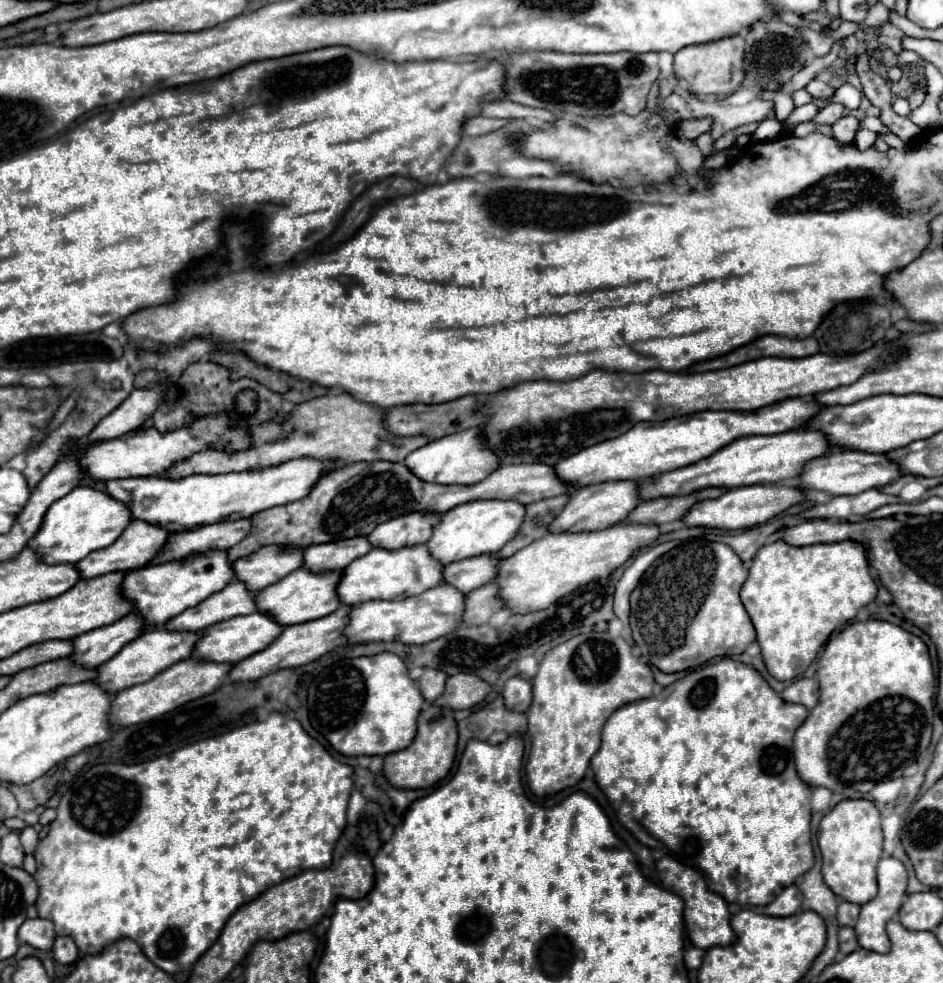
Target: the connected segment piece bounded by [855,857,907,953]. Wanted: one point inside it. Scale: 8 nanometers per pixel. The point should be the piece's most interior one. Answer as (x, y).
(891, 875)

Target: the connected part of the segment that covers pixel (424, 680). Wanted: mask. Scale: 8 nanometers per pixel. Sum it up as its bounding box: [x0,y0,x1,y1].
[419,669,447,701]

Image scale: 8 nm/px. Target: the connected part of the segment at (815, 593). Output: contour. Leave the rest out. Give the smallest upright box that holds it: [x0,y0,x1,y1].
[741,541,877,681]

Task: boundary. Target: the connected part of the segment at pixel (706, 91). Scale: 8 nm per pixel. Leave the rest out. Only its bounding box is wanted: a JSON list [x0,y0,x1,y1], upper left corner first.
[673,35,745,99]

